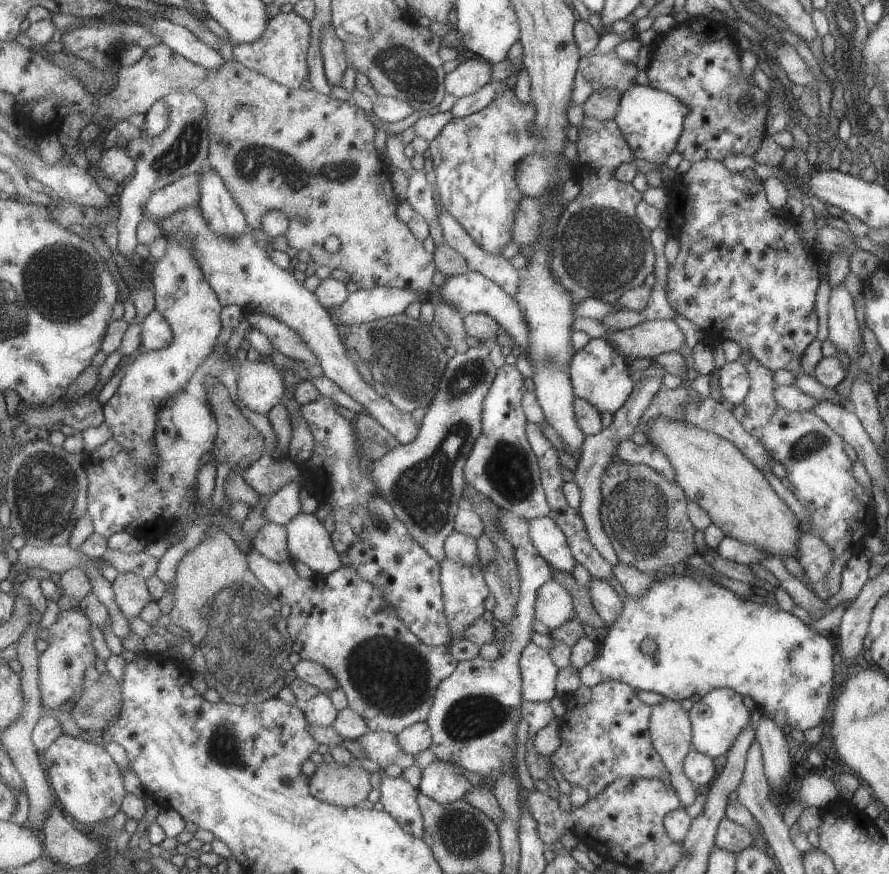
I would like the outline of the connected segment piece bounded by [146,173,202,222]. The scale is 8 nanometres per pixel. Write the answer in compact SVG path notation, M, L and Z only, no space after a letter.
M201 173L189 175L158 190L147 203L146 216L161 222L176 212L200 206L201 176Z

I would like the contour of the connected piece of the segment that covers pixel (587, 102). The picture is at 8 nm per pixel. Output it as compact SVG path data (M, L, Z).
M599 87L584 100L581 106L584 116L599 122L612 119L618 109L620 95L616 88Z

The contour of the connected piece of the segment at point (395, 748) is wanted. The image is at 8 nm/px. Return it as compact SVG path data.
M371 731L357 742L368 756L367 758L379 763L382 767L389 764L397 764L401 769L409 768L409 766L417 767L415 755L402 749L397 733Z

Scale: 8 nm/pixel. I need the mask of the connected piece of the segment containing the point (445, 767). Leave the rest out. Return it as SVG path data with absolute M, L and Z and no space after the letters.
M435 760L421 770L420 790L440 803L454 803L474 787L452 762Z

